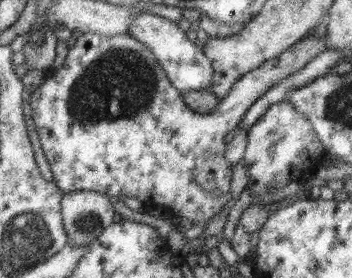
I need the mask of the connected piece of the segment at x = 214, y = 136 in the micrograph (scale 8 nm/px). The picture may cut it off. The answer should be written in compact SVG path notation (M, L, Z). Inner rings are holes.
M79 32L71 41L67 59L51 73L51 79L57 83L41 83L36 91L29 93L32 119L53 179L63 193L92 191L109 198L133 197L144 203L145 210L169 207L173 216L203 224L219 215L231 199L232 166L223 157L225 135L239 127L247 110L273 85L299 73L299 69L326 50L325 36L297 42L277 58L269 59L241 76L212 113L200 114L184 102L181 92L173 88L161 64L143 43L127 35L107 37Z

